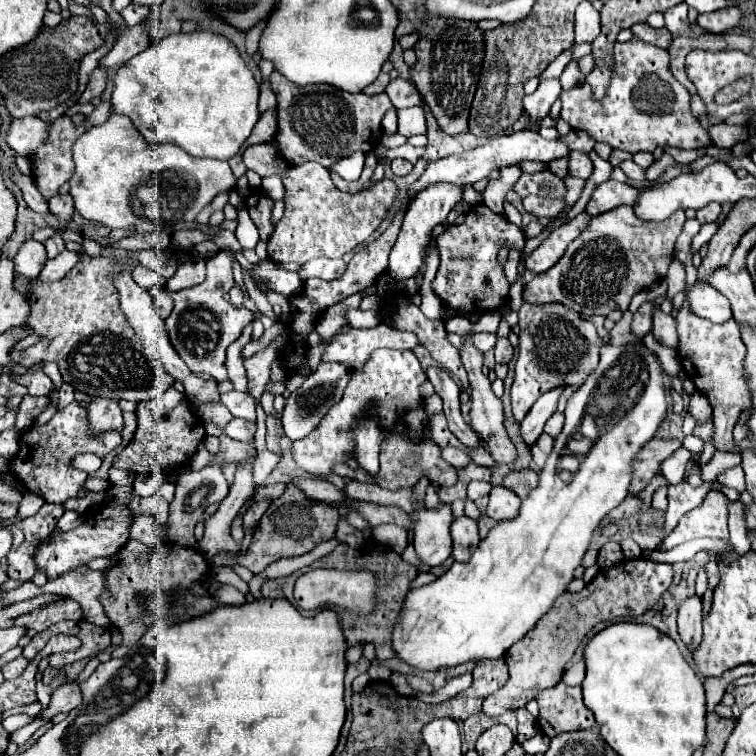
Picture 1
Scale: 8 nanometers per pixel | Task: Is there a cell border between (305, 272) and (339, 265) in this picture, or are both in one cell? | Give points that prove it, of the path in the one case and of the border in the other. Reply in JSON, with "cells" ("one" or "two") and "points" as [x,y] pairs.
{"cells":"one","points":[[326,261]]}

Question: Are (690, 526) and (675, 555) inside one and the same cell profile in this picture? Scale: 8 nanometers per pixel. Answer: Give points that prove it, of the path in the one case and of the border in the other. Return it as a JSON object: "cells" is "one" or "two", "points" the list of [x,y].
{"cells":"two","points":[[662,549],[663,551],[669,551],[683,543],[695,539],[729,539]]}

